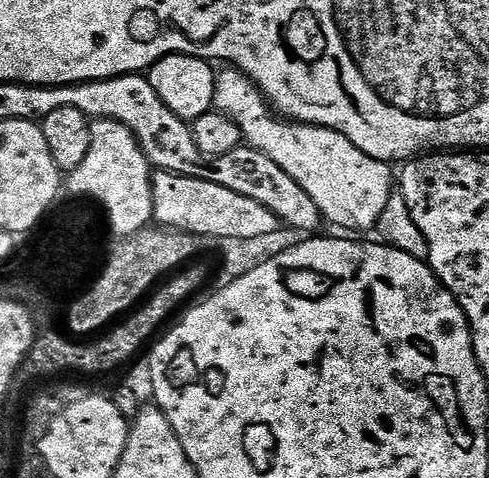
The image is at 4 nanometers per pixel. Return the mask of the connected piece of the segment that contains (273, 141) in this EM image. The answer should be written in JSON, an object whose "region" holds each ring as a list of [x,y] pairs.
{"region":[[[224,67],[217,72],[216,86],[214,87],[214,109],[215,112],[227,115],[227,117],[229,117],[229,119],[232,120],[238,128],[240,128],[241,138],[243,138],[247,144],[251,145],[253,149],[257,149],[266,155],[270,155],[270,159],[274,159],[274,163],[276,163],[282,171],[285,171],[288,175],[290,175],[290,177],[294,179],[294,181],[298,183],[298,185],[302,187],[308,195],[310,195],[310,199],[317,204],[321,216],[327,222],[329,220],[332,224],[342,228],[339,230],[350,233],[355,233],[354,231],[366,231],[368,229],[370,231],[375,228],[380,215],[382,215],[382,211],[384,211],[389,201],[389,197],[394,192],[394,173],[391,173],[391,166],[387,162],[376,160],[372,156],[366,155],[366,153],[360,151],[358,147],[354,147],[354,145],[338,131],[334,131],[333,129],[321,129],[319,125],[302,125],[299,123],[293,123],[287,119],[281,119],[279,116],[273,115],[270,112],[268,102],[264,100],[264,94],[261,93],[260,88],[256,86],[246,74],[240,72],[240,70],[235,67]]]}

